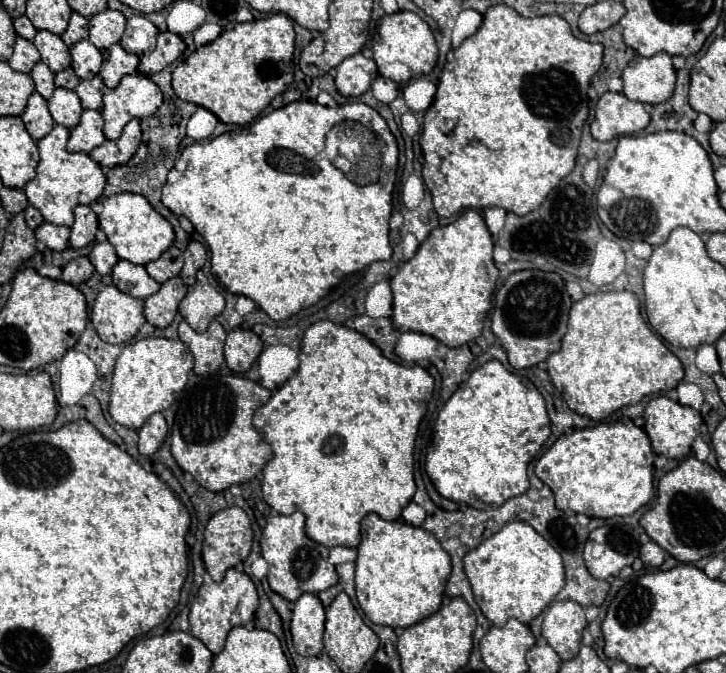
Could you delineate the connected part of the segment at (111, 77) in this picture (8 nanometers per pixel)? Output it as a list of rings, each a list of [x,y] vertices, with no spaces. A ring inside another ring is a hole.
[[[115,43],[113,47],[103,51],[103,67],[101,67],[101,79],[103,83],[113,89],[117,87],[117,83],[131,73],[137,73],[137,65],[139,65],[139,57],[125,51],[119,43]]]

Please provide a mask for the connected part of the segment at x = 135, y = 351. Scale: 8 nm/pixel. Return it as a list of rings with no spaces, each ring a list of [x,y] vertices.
[[[145,337],[127,345],[117,357],[109,413],[111,417],[129,429],[141,429],[141,425],[153,413],[161,413],[173,405],[177,393],[185,387],[189,371],[193,369],[193,355],[181,341],[171,341],[165,337]]]

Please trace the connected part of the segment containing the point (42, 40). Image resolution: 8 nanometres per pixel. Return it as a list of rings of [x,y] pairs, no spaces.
[[[37,31],[35,37],[35,47],[41,53],[41,61],[53,71],[63,71],[71,65],[71,55],[69,55],[69,47],[61,41],[59,35],[51,33],[51,31]]]

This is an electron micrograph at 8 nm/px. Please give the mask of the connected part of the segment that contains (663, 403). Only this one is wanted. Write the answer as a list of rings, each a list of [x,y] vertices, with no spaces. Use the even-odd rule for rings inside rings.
[[[655,397],[645,407],[645,433],[651,439],[653,451],[657,455],[665,455],[667,459],[683,459],[691,451],[693,439],[699,435],[699,427],[703,423],[703,417],[699,411],[679,405],[677,401],[671,401],[667,397]]]

